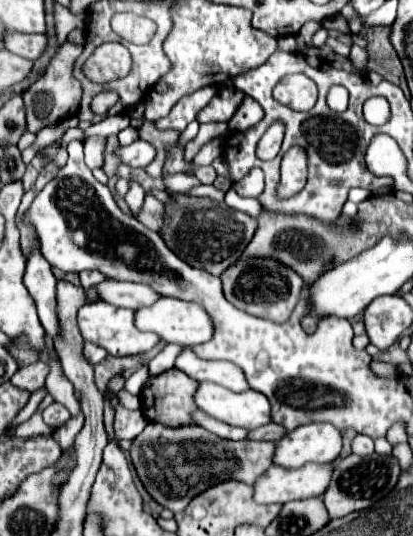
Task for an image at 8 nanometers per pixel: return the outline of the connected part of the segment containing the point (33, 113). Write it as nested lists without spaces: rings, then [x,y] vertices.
[[[66,41],[62,45],[62,49],[58,51],[58,55],[48,65],[46,73],[34,85],[30,85],[28,91],[22,95],[22,99],[26,103],[26,125],[28,125],[28,131],[38,133],[46,125],[52,125],[52,123],[58,123],[58,121],[64,121],[68,117],[78,115],[80,99],[82,99],[82,85],[74,77],[72,71],[74,71],[74,63],[76,63],[80,53],[82,53],[80,45],[74,45],[74,43]]]

